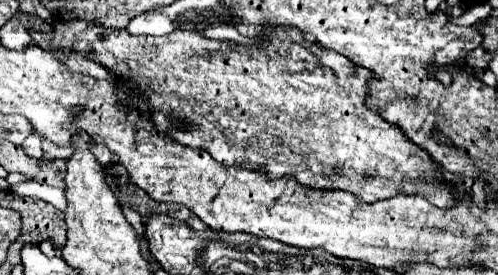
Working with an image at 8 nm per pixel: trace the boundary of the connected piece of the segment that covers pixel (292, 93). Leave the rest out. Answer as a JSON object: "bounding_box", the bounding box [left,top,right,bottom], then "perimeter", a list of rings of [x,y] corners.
{"bounding_box":[49,20,457,206],"perimeter":[[[69,20],[55,22],[49,38],[53,46],[79,52],[117,76],[121,72],[123,78],[137,84],[139,92],[145,92],[149,98],[175,98],[179,108],[171,114],[185,118],[191,128],[185,132],[173,130],[169,134],[185,146],[207,150],[225,166],[263,168],[267,176],[275,180],[295,176],[295,180],[305,188],[345,190],[363,202],[397,196],[403,186],[405,192],[421,194],[437,206],[453,206],[457,202],[441,182],[441,172],[429,154],[407,140],[397,126],[385,122],[375,110],[365,106],[365,86],[371,72],[351,64],[337,52],[307,42],[297,28],[283,28],[277,24],[269,28],[269,32],[257,36],[261,40],[259,44],[245,46],[209,40],[197,30],[175,30],[167,36],[133,36],[125,28],[113,30],[97,22]]]}

